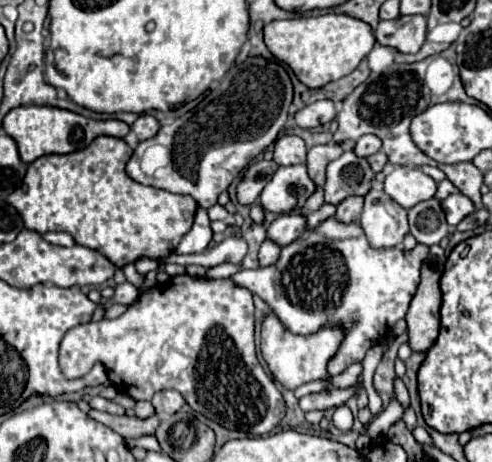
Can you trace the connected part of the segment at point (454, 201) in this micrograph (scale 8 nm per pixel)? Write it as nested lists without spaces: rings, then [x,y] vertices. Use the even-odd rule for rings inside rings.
[[[461,193],[449,195],[447,199],[441,201],[441,205],[443,205],[443,211],[445,211],[445,215],[447,215],[447,223],[453,225],[453,227],[455,227],[461,219],[465,219],[469,213],[475,211],[473,201],[471,201],[469,197],[461,195]]]

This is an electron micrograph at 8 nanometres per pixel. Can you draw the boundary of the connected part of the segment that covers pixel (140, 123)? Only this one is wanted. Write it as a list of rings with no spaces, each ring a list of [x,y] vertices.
[[[139,115],[139,119],[131,125],[131,131],[137,135],[139,141],[151,139],[159,131],[159,121],[153,115]]]

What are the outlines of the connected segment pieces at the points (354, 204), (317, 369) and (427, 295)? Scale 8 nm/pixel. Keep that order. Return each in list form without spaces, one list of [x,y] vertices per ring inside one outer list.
[[[351,195],[349,199],[343,199],[337,205],[335,217],[339,221],[343,221],[343,223],[351,223],[351,221],[357,221],[359,219],[361,209],[363,209],[363,197],[361,195]]]
[[[269,313],[261,323],[261,355],[273,373],[273,377],[287,389],[297,389],[303,383],[329,379],[327,363],[337,353],[337,347],[345,339],[345,327],[341,323],[327,323],[319,331],[311,335],[295,335],[291,333],[275,313]]]
[[[431,255],[421,265],[421,281],[405,315],[409,345],[413,351],[427,351],[439,335],[439,279],[443,275],[443,261]]]

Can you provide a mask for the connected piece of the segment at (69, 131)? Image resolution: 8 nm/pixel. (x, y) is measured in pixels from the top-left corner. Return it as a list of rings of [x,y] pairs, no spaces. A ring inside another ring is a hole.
[[[21,105],[11,109],[3,119],[3,129],[7,135],[11,135],[19,147],[19,155],[23,163],[33,163],[41,155],[49,153],[73,153],[79,149],[85,149],[95,137],[99,135],[113,135],[123,139],[129,133],[129,125],[117,119],[107,121],[95,121],[87,119],[79,113],[51,107],[51,105]]]

